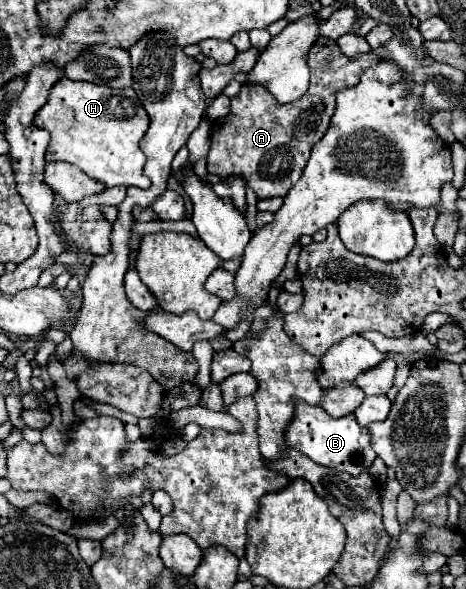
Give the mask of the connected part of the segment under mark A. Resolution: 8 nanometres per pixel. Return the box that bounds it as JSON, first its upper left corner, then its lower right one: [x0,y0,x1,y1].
[207,37,379,199]

